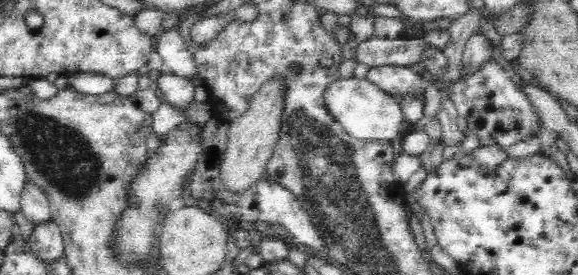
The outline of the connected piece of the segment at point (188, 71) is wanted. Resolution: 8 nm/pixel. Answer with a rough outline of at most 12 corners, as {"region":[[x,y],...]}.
{"region":[[177,27],[154,40],[167,73],[189,81],[198,70]]}

